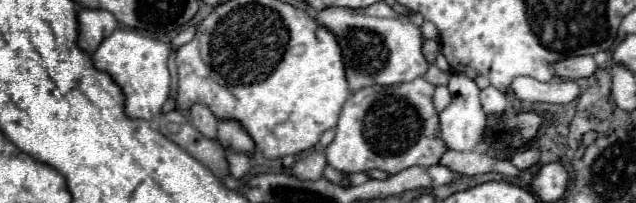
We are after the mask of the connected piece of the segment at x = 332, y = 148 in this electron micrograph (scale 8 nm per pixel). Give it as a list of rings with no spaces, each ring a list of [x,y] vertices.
[[[418,77],[410,83],[372,87],[364,91],[368,93],[354,93],[342,107],[336,125],[336,137],[326,147],[328,165],[348,175],[372,169],[380,169],[392,175],[414,165],[436,165],[446,147],[436,137],[438,113],[432,105],[434,85]]]

